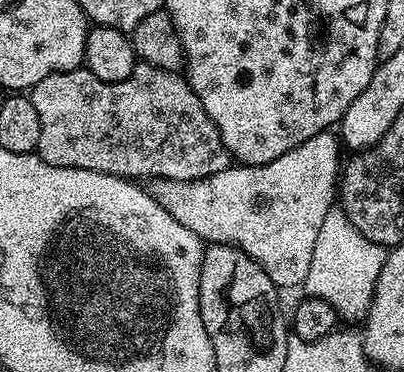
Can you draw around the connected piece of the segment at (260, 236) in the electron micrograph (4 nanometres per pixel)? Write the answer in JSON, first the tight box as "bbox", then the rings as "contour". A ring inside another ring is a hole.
{"bbox":[148,130,342,289],"contour":[[[333,130],[321,131],[316,137],[296,145],[296,149],[284,153],[284,157],[276,157],[276,161],[251,167],[231,165],[200,180],[151,179],[148,190],[161,207],[168,209],[184,229],[192,229],[199,239],[207,244],[226,243],[229,247],[239,247],[260,265],[260,269],[264,269],[279,289],[301,288],[308,277],[308,265],[312,265],[312,249],[316,249],[320,225],[324,225],[324,217],[328,217],[336,203],[342,154],[339,136]]]}

